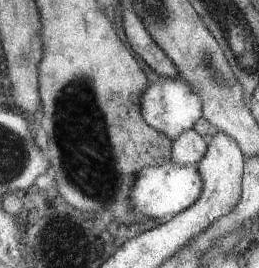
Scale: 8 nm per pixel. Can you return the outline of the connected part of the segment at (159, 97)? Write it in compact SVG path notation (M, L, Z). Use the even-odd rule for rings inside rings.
M178 73L177 76L159 76L150 82L141 93L141 114L146 123L153 126L160 133L166 134L174 141L182 132L192 130L194 123L202 117L202 98L186 78Z

